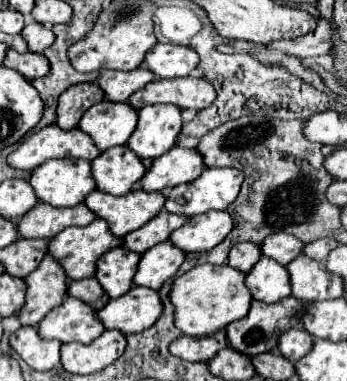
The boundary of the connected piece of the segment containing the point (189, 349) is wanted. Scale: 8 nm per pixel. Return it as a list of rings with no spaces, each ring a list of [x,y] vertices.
[[[218,331],[210,337],[178,337],[172,345],[170,345],[170,353],[174,357],[180,357],[184,361],[190,363],[206,363],[208,359],[212,359],[212,355],[216,355],[220,349],[224,349],[228,345],[224,331]]]

